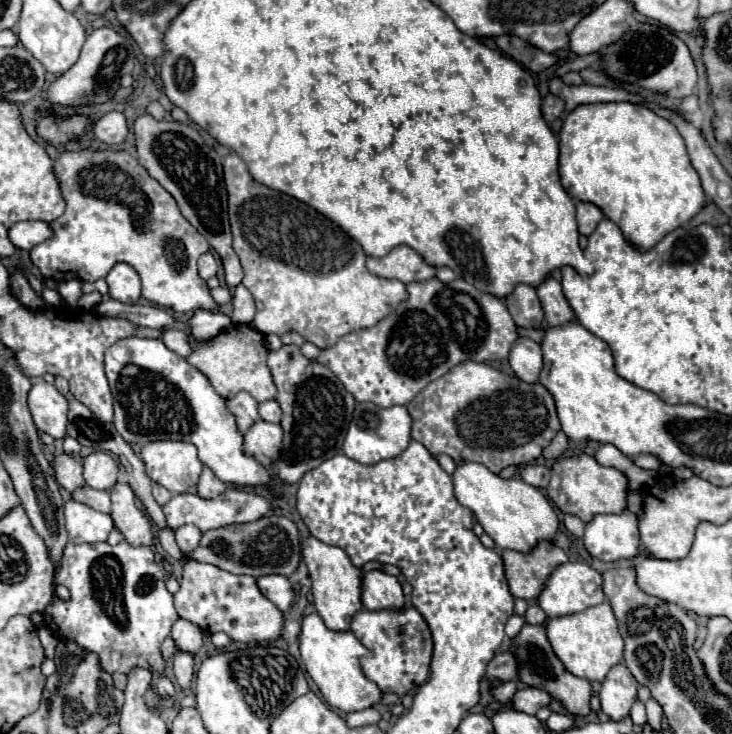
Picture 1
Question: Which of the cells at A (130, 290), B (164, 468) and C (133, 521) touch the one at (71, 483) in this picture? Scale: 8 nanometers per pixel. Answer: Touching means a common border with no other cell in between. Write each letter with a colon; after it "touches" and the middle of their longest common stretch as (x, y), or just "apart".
A: apart
B: apart
C: apart

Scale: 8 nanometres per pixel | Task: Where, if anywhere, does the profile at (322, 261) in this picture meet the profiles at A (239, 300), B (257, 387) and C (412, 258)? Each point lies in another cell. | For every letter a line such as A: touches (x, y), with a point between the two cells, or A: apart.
A: touches (248, 290)
B: touches (259, 331)
C: touches (380, 275)

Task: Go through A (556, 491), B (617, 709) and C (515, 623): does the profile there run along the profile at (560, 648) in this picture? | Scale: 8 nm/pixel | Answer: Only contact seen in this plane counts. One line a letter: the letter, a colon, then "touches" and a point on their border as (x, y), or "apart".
A: apart
B: touches (609, 670)
C: apart

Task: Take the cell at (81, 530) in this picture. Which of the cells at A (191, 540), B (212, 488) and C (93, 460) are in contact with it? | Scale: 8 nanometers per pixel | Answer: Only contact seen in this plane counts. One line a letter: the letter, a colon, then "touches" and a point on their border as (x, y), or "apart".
A: apart
B: apart
C: apart

